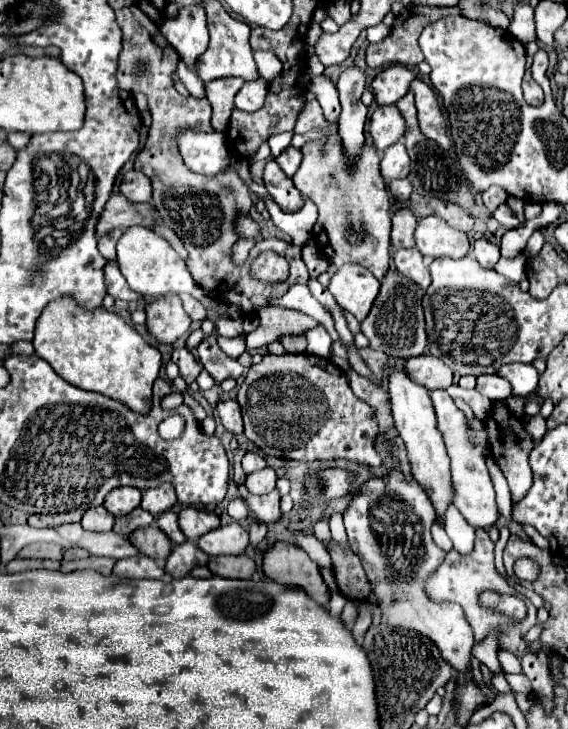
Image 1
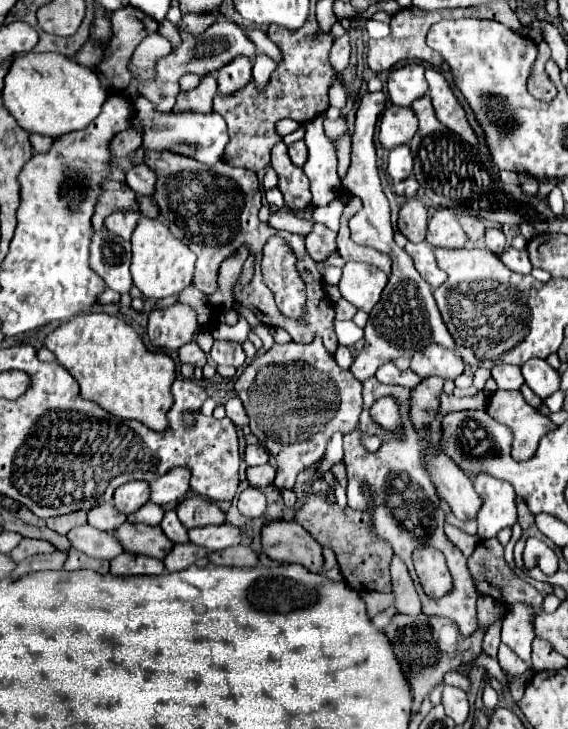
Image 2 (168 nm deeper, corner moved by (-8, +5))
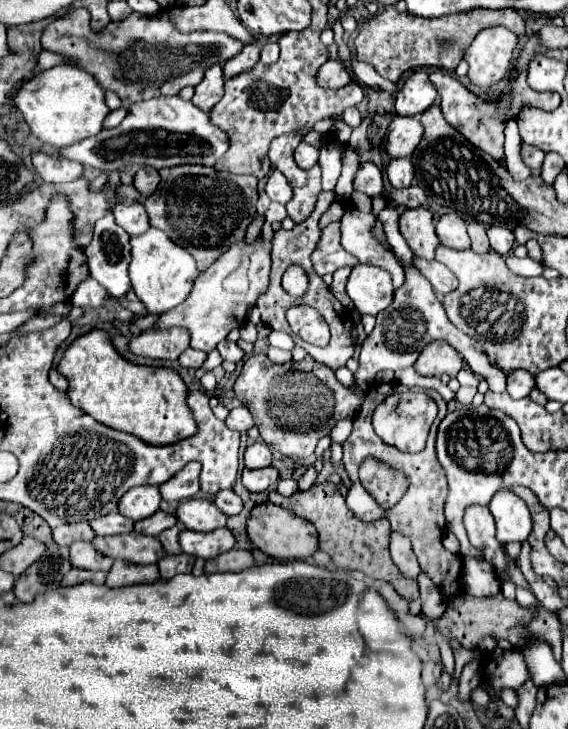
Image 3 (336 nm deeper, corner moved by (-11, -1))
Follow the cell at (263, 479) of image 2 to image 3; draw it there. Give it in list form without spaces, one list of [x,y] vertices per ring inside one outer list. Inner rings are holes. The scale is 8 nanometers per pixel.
[[[274,467],[242,471],[242,485],[248,491],[268,491],[268,489],[274,489],[276,483],[278,483],[278,471]]]

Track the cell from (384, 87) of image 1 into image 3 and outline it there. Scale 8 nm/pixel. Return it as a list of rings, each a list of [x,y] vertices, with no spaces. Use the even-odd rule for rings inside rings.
[[[424,71],[412,73],[396,95],[396,113],[402,117],[416,117],[436,101],[436,87]]]

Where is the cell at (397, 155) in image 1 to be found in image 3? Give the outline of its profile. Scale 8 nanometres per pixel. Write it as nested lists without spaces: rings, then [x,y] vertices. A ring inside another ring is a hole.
[[[392,159],[386,173],[388,173],[388,179],[394,189],[410,187],[414,181],[414,167],[412,167],[410,159]]]

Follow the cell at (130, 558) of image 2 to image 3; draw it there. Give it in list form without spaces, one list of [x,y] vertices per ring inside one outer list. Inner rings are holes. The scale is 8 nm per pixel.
[[[116,559],[112,569],[106,575],[106,585],[124,587],[124,585],[136,585],[136,583],[154,583],[158,579],[160,579],[160,573],[156,565],[140,567],[136,563],[124,563],[122,559]]]

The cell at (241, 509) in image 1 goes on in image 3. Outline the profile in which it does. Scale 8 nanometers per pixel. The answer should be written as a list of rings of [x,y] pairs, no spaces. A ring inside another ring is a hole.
[[[224,489],[216,493],[214,503],[228,517],[237,515],[243,509],[242,499],[233,490]]]

